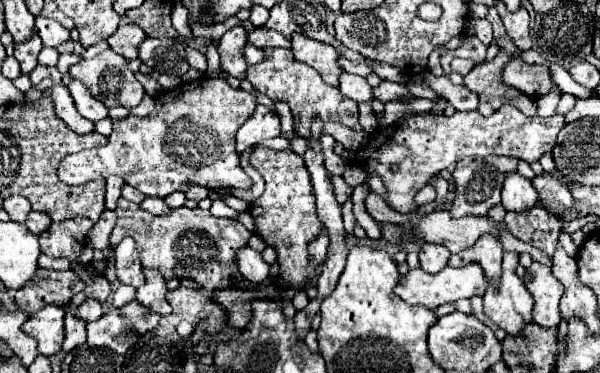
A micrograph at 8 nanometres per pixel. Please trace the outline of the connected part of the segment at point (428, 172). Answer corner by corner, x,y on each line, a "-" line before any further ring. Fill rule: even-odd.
502,106
502,110
494,112
490,118
482,116
480,112
456,112
454,116
444,116
444,114
410,114
406,118
400,118
396,124
382,128
376,128
368,142
366,148
360,148
354,152
354,164
364,168
368,174
378,174
386,186
386,194
384,200
390,208
398,210
400,214
410,214
416,210
416,202
414,196
420,188
424,188
432,176
440,174
442,170
446,170
450,164
456,164
468,156
474,158
484,158
490,154
502,154
502,156
514,156
526,162
536,162
540,160
542,154
552,152
554,142
558,132
564,126
564,118
560,114
554,114
550,118
540,118
540,116
526,116
522,114
518,108
514,106
-
392,164
400,164
398,172
392,172
390,166

